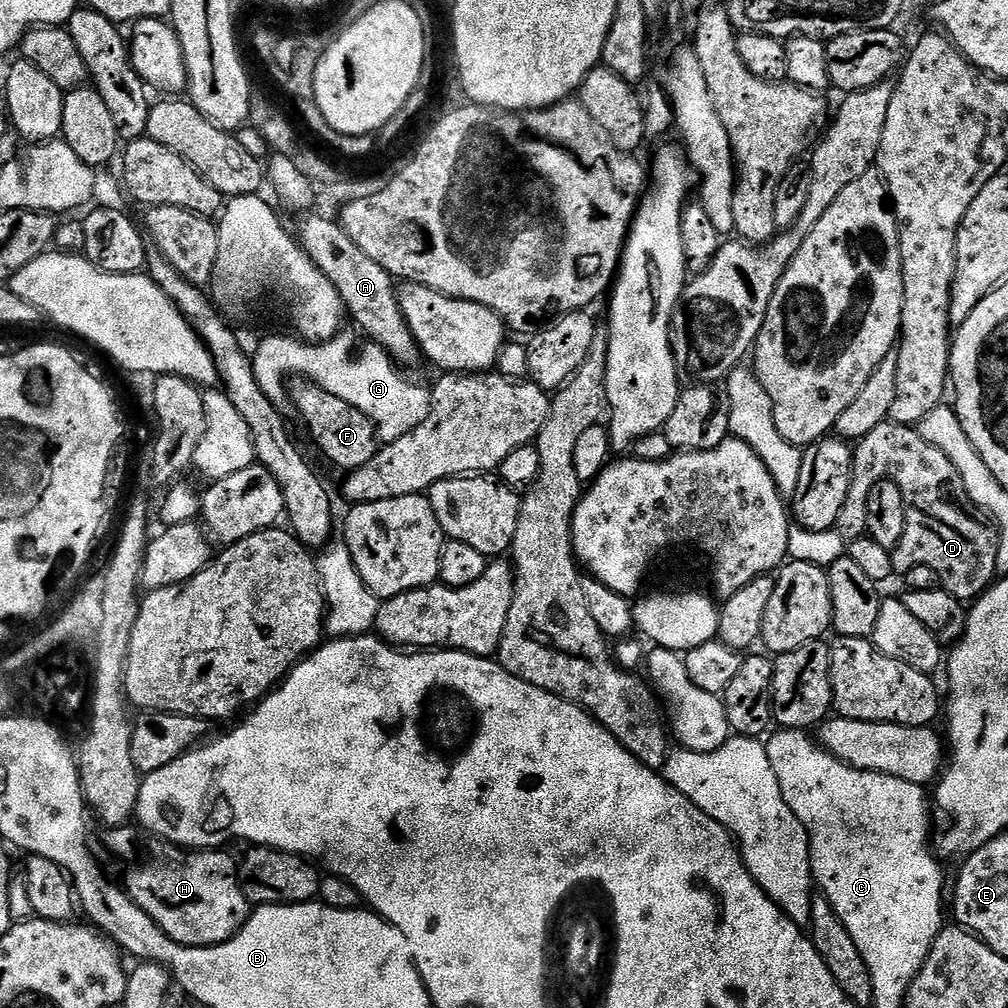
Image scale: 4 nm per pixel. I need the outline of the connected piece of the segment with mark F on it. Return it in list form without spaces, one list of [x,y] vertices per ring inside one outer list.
[[[293,376],[287,381],[287,399],[292,399],[304,428],[308,431],[310,439],[316,443],[316,448],[336,468],[341,468],[341,473],[347,474],[358,470],[358,466],[366,466],[370,458],[379,452],[382,441],[376,435],[376,428],[372,420],[362,414],[350,402],[330,394],[321,384],[308,380],[304,376]]]

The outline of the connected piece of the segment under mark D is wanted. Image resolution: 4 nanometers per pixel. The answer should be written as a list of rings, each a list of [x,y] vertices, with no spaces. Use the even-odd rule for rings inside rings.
[[[885,422],[870,430],[870,434],[866,434],[855,445],[852,453],[850,494],[846,494],[846,503],[838,513],[838,522],[834,531],[846,542],[861,539],[867,533],[868,495],[870,490],[874,490],[874,486],[883,480],[893,480],[899,486],[909,509],[904,536],[900,545],[892,552],[893,571],[903,576],[915,566],[927,566],[938,574],[939,585],[954,598],[972,602],[983,596],[998,576],[996,567],[1000,530],[991,519],[982,515],[981,509],[977,508],[970,494],[966,494],[966,486],[962,486],[958,466],[954,466],[954,462],[950,462],[950,458],[946,458],[946,454],[942,454],[938,446],[930,446],[930,442],[926,442],[926,438],[922,438],[922,434],[915,427]]]

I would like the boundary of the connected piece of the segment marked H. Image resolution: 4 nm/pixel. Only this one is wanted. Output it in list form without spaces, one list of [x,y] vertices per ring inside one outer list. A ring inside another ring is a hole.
[[[109,827],[104,833],[104,844],[120,860],[128,863],[128,873],[122,879],[122,887],[128,897],[137,904],[167,936],[188,948],[209,948],[211,944],[225,944],[239,932],[250,915],[250,905],[238,879],[238,864],[224,850],[185,850],[159,838],[149,839],[135,827]]]

